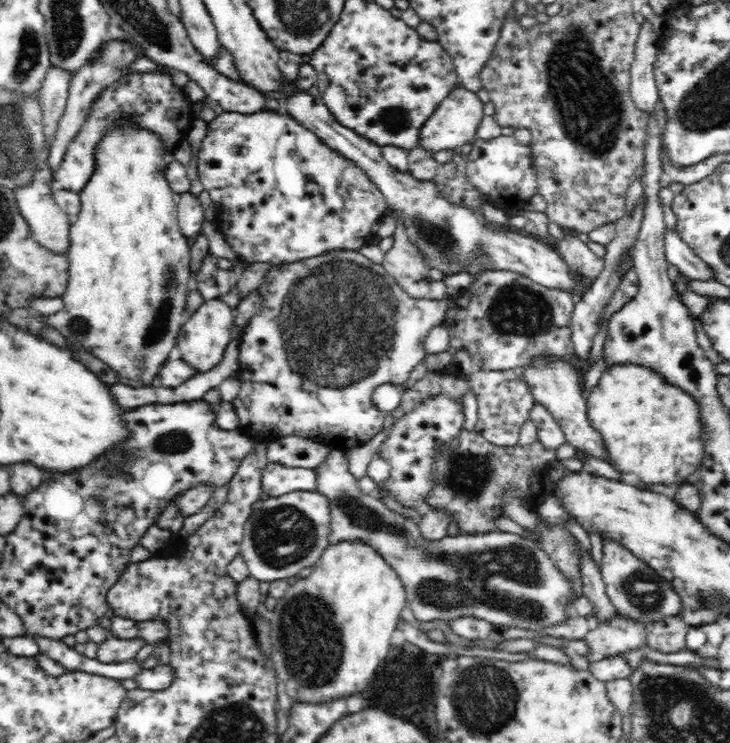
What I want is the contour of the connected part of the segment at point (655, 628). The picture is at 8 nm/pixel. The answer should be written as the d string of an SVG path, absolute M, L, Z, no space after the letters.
M666 614L651 624L647 645L662 652L678 652L685 648L689 624L678 614Z

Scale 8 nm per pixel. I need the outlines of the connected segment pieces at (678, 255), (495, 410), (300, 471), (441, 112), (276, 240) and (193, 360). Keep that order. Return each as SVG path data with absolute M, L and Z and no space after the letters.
M664 224L662 237L664 237L662 242L664 256L668 264L674 264L678 270L683 271L684 274L690 274L696 280L709 280L708 268L705 268L704 264L697 260L692 249L682 240L678 230L670 230Z
M478 367L478 371L472 373L471 378L478 403L478 422L475 430L492 444L514 446L519 442L522 424L529 418L532 408L537 404L530 386L524 379L523 370L484 370Z
M268 462L263 472L263 491L272 497L294 490L318 491L318 486L317 468Z
M462 85L454 87L442 98L434 114L420 129L419 144L436 153L443 149L459 149L475 139L476 130L484 118L484 102L476 92L464 88Z
M262 106L260 110L250 111L248 114L236 111L224 111L221 114L217 114L213 120L207 122L207 132L200 147L197 158L199 180L205 190L209 192L214 204L216 204L215 223L232 250L241 255L249 264L267 262L272 265L279 265L280 263L296 262L317 257L331 251L358 251L367 243L366 240L368 240L374 224L389 212L389 204L383 191L362 166L358 166L352 159L348 159L348 156L342 155L335 148L328 146L322 138L308 130L308 127L298 122L282 107L277 111Z
M219 298L204 301L201 306L192 309L191 317L181 326L177 336L177 346L182 353L182 359L196 367L199 372L214 367L222 359L223 351L232 338L234 319L235 308Z

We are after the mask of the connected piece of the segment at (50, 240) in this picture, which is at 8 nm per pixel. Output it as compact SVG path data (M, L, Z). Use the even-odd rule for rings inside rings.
M48 169L36 173L35 181L15 190L21 213L32 225L36 240L50 250L66 251L68 246L68 215L53 201L48 193Z

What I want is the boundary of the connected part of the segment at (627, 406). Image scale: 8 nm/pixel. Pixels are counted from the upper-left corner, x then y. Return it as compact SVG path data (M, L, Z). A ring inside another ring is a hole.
M613 363L589 391L588 415L596 429L602 433L608 450L611 451L611 458L614 458L613 467L617 471L634 472L643 484L656 484L656 488L663 484L666 490L674 490L678 487L674 484L676 481L682 481L680 485L684 484L689 475L698 473L707 453L711 424L708 423L703 404L696 395L684 390L680 384L672 383L660 368L640 363Z

